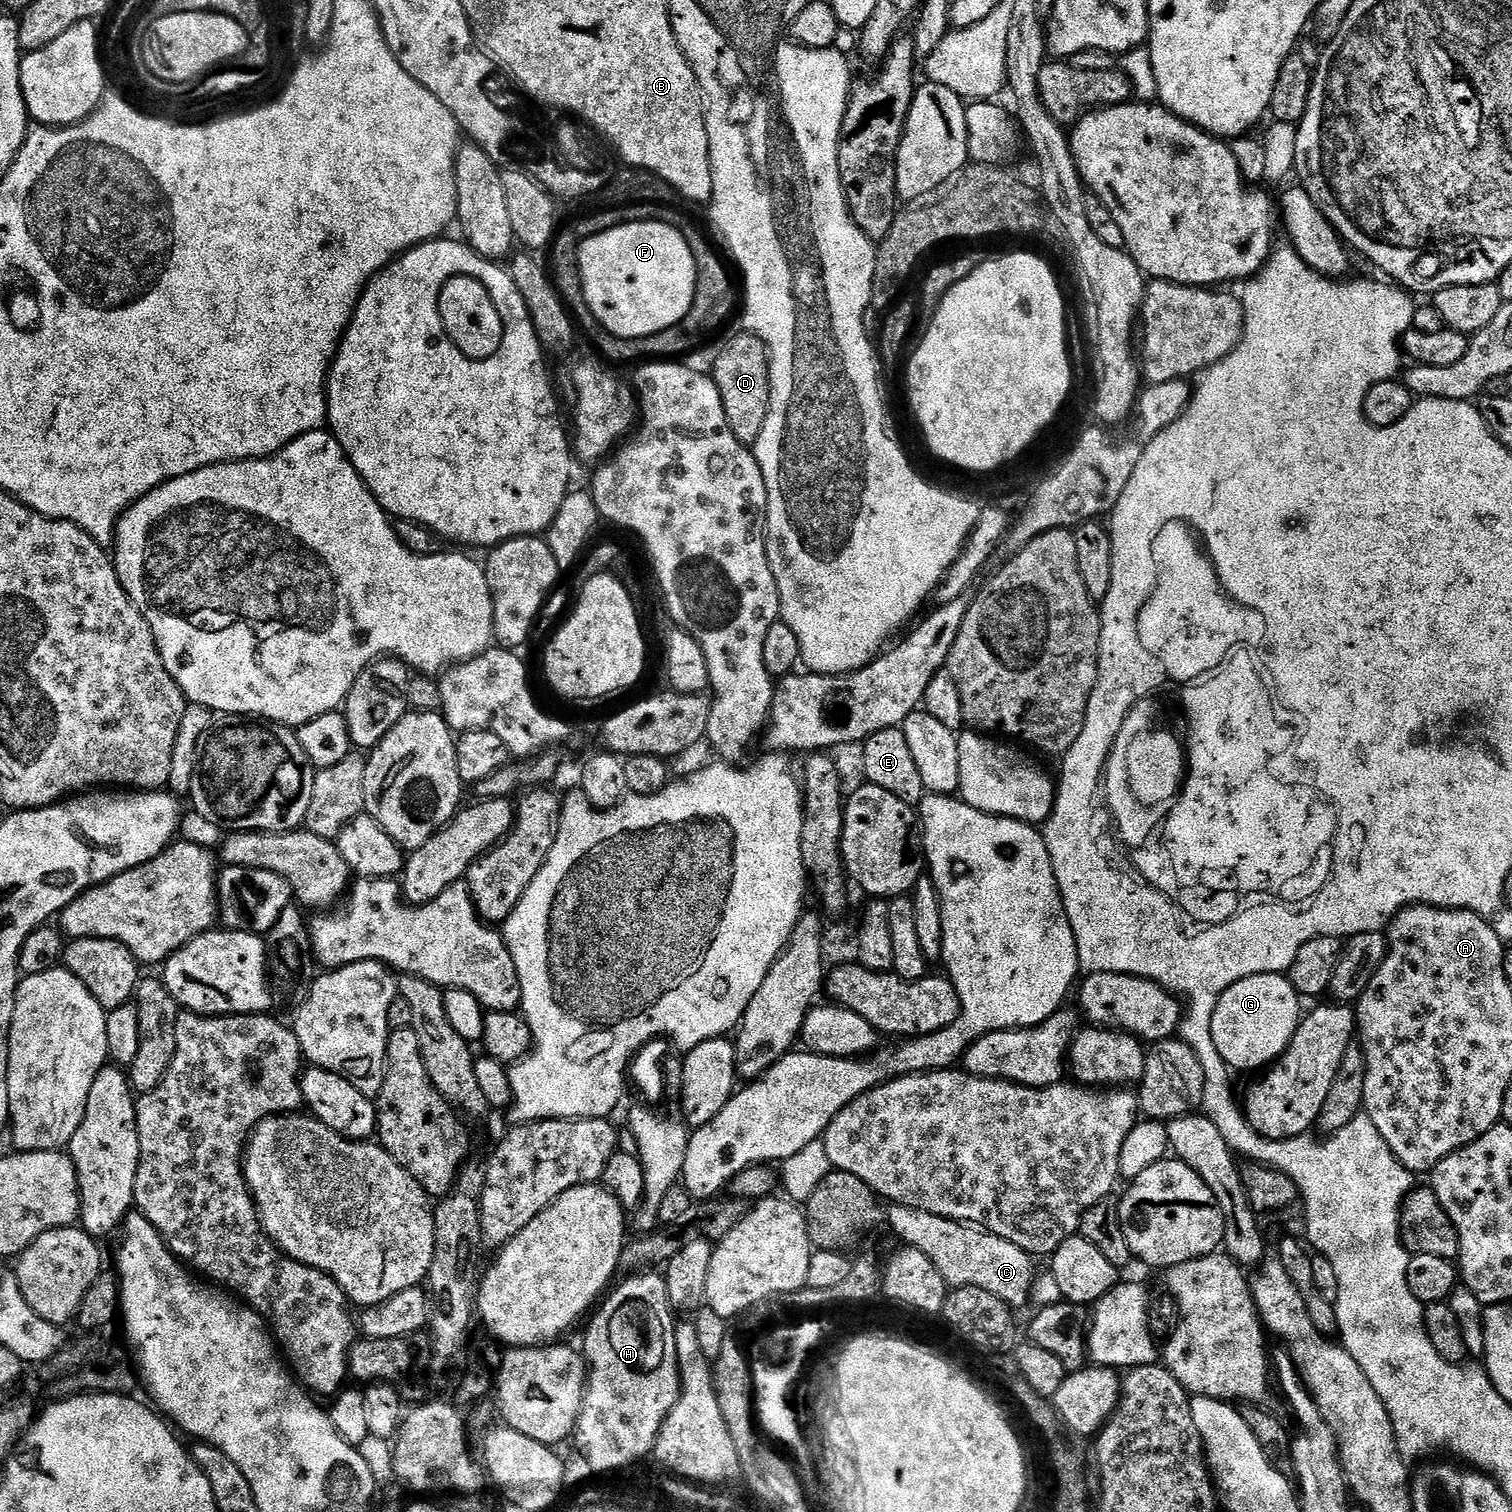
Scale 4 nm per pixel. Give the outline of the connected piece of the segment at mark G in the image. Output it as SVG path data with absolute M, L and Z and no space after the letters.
M1279 972L1242 978L1223 992L1214 1010L1212 1037L1229 1069L1259 1073L1275 1064L1298 1030L1302 1019L1300 1003L1302 997L1292 981Z

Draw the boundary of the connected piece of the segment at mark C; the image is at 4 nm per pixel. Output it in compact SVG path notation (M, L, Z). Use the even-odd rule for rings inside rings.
M889 1203L886 1208L886 1224L892 1227L901 1245L922 1250L930 1262L942 1274L949 1289L978 1286L978 1290L990 1290L994 1298L1002 1298L1014 1310L1032 1300L1033 1257L1022 1251L1014 1242L993 1236L982 1228L961 1224L959 1220L942 1218L926 1210L914 1210L910 1206Z

